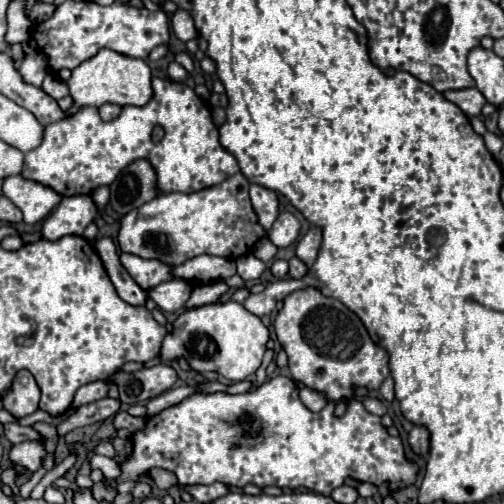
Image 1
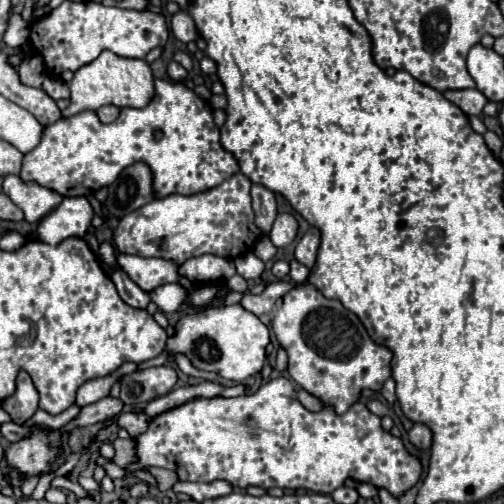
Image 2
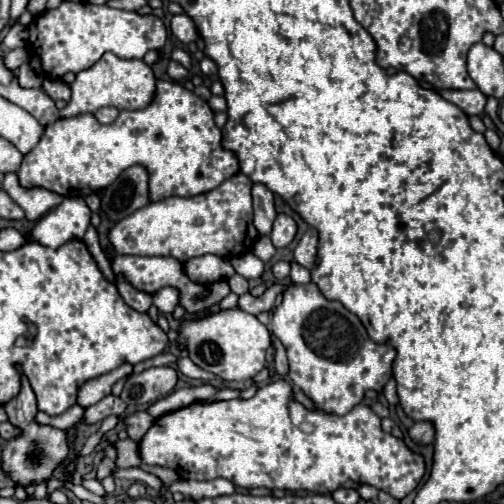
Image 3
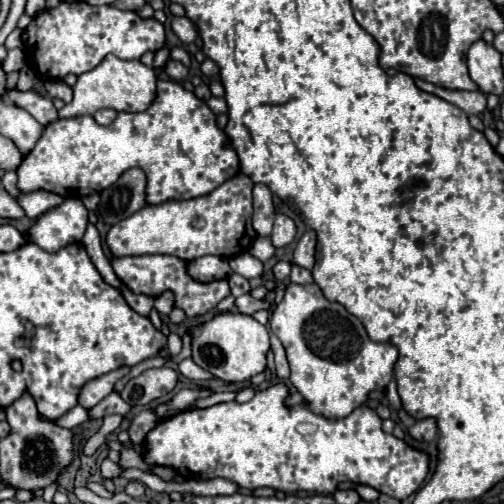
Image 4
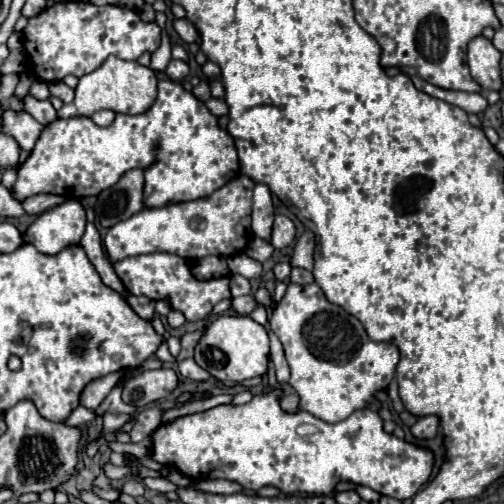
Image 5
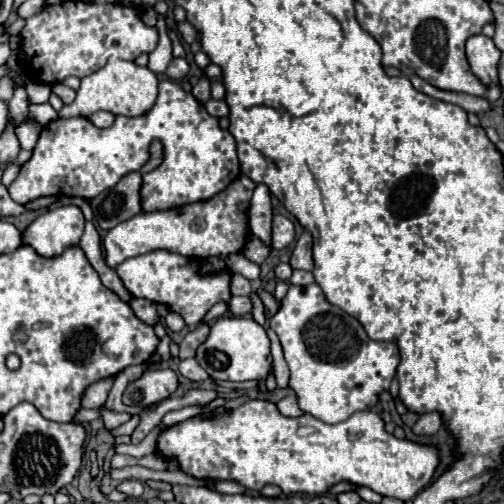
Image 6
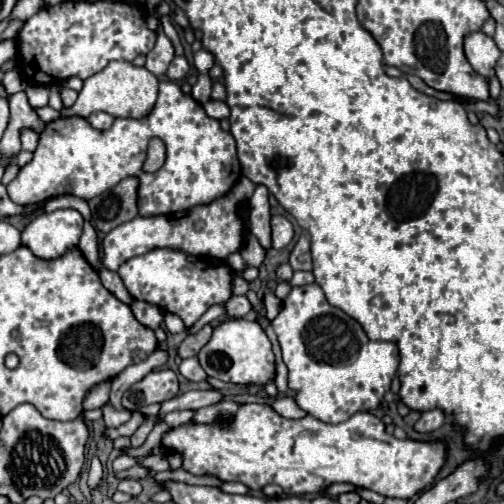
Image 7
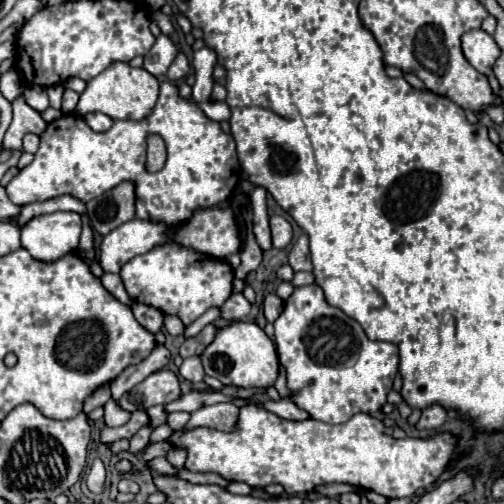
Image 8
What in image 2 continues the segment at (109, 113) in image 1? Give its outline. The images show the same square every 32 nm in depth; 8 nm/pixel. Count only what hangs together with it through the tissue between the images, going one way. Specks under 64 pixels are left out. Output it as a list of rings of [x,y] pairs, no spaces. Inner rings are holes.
[[[102,106],[102,108],[98,108],[96,110],[96,116],[104,122],[104,124],[108,124],[108,122],[112,122],[112,120],[116,120],[116,116],[120,114],[120,108],[116,108],[116,106]]]

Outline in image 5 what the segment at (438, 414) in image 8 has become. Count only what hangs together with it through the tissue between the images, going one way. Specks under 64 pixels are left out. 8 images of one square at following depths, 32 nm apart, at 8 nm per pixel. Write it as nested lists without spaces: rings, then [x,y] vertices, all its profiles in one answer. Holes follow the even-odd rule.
[[[430,414],[430,416],[418,418],[418,422],[412,426],[412,434],[416,438],[434,438],[438,428],[440,428],[440,418]]]

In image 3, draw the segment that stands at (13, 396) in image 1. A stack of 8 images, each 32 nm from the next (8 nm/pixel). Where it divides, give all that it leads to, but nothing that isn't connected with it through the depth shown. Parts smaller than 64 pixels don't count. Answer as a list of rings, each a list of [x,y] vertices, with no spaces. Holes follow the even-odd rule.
[[[22,378],[22,390],[20,394],[10,400],[8,404],[4,404],[6,414],[10,416],[10,424],[16,426],[20,430],[18,436],[14,436],[12,440],[6,440],[2,444],[2,470],[4,474],[18,486],[30,486],[30,484],[42,484],[42,482],[50,482],[54,478],[54,472],[68,462],[70,458],[70,444],[68,444],[68,432],[48,426],[48,424],[40,424],[36,422],[36,396],[32,392],[32,388],[28,386],[26,378]]]

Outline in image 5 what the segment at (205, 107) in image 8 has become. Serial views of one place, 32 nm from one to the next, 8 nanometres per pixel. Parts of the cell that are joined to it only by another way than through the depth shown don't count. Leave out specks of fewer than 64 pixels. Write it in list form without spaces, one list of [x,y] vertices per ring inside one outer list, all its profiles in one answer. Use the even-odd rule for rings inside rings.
[[[210,98],[206,102],[206,108],[214,114],[214,116],[226,116],[228,114],[228,106],[224,100],[218,100],[218,98]]]

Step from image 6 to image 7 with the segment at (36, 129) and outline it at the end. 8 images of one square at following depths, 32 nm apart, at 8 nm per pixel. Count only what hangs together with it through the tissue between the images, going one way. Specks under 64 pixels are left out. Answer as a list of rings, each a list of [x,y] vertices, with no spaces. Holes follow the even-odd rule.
[[[22,130],[22,150],[34,152],[38,146],[38,134],[34,130]]]

